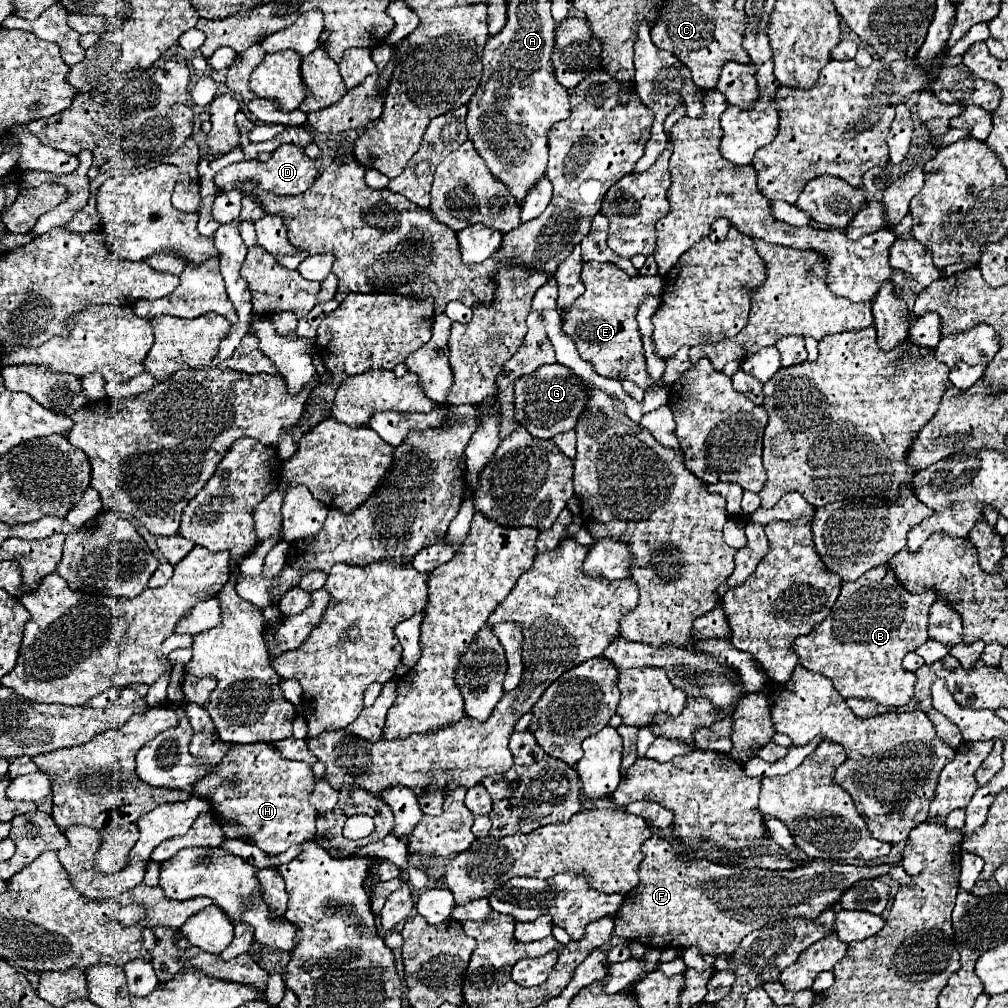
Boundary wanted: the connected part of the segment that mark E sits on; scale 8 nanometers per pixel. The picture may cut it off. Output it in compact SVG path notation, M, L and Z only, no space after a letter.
M585 262L581 270L581 282L585 284L585 292L561 312L563 316L563 332L575 342L577 352L583 360L587 360L593 370L605 378L617 380L633 380L643 390L651 386L651 378L647 376L641 332L637 326L637 308L645 294L661 294L663 278L661 276L627 276L615 264L601 262Z

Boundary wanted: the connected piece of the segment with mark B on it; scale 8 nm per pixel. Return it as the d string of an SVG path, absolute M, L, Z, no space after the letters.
M881 564L855 582L843 582L831 614L811 634L795 638L791 650L799 656L803 668L831 678L843 698L853 696L901 708L913 698L917 682L917 676L907 672L901 662L907 652L929 638L927 620L935 598L933 588L923 594L907 592L889 564Z

